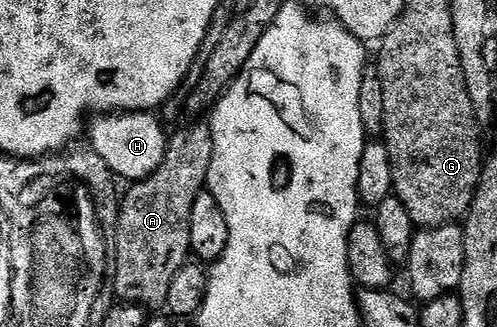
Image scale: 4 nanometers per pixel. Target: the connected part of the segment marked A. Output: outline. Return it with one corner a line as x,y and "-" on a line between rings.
208,123
189,124
186,128
181,128
177,133
168,137
165,145
165,157
159,167
153,171
150,176
143,181
134,183
133,188
129,193
124,193
123,199
119,204
119,211
117,213
117,227
115,229
115,255
111,260
111,292
117,295
118,301
126,304
140,304
146,310
152,310
166,303
168,298
168,291
171,287
171,282
174,281
175,276
179,274
179,270
190,259
191,253
189,251
189,243
191,242
191,206
195,206
195,198
199,198
199,194
206,187
209,178
209,167
211,166
211,158
213,157
213,135
209,129

